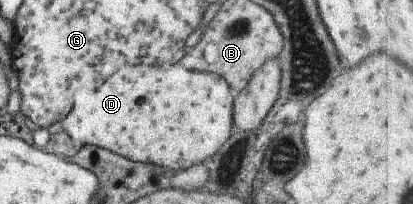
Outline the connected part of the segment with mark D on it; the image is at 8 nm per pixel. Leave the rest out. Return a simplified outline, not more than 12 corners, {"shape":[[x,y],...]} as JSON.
{"shape":[[125,65],[77,87],[62,130],[169,171],[232,135],[219,75]]}

